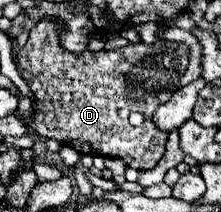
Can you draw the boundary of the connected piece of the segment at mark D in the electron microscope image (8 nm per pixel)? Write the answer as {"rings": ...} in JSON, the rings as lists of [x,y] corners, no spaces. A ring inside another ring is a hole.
{"rings":[[[43,17],[31,31],[29,41],[19,53],[17,67],[21,71],[21,77],[29,83],[31,91],[35,93],[35,121],[33,127],[39,135],[57,139],[65,143],[67,147],[73,147],[77,153],[85,155],[101,155],[101,157],[119,157],[125,161],[127,167],[133,167],[137,171],[153,169],[157,161],[165,155],[165,143],[169,133],[161,131],[157,125],[153,125],[153,113],[169,101],[169,97],[179,89],[179,79],[185,73],[189,65],[189,47],[183,43],[173,41],[157,41],[153,45],[147,43],[129,43],[123,49],[117,51],[99,51],[99,53],[81,53],[75,55],[67,51],[59,35],[63,31],[63,25],[55,17]],[[139,111],[145,121],[139,127],[129,125],[129,113]]]}

